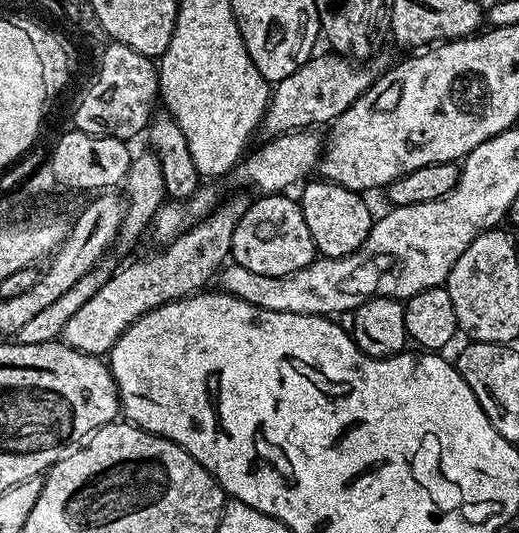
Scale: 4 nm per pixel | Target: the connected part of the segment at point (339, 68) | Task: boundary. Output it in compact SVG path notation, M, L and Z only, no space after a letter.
M315 54L310 57L300 70L288 74L288 78L277 81L273 85L270 94L270 105L266 107L266 114L262 117L261 131L267 137L282 136L286 132L297 132L299 130L310 130L314 124L333 125L334 120L356 98L360 98L376 79L376 72L369 68L369 63L355 62L353 59L329 54L321 56Z

